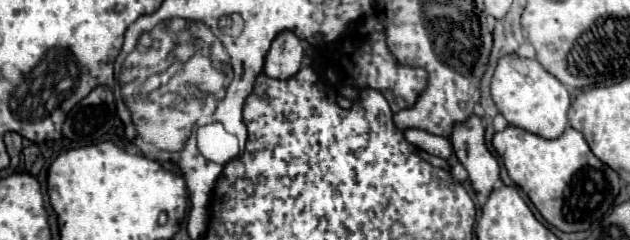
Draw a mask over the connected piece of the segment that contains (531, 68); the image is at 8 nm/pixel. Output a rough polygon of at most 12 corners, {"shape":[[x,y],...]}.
{"shape":[[500,57],[490,93],[514,127],[556,139],[570,93],[536,59]]}

